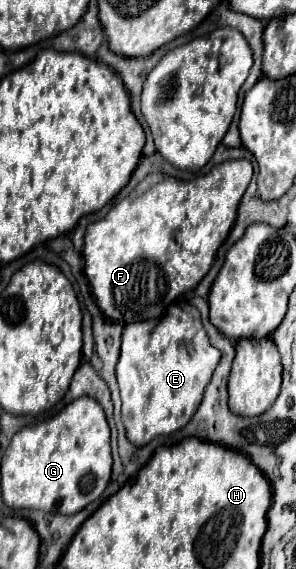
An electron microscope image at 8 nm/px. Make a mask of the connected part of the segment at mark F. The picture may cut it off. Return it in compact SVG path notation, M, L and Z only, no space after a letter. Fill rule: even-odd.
M228 160L190 182L176 180L162 172L148 174L102 220L88 224L82 250L84 274L104 316L116 320L118 324L160 318L178 296L196 288L208 274L218 246L228 236L236 220L238 202L250 184L252 172L254 170L248 160Z

